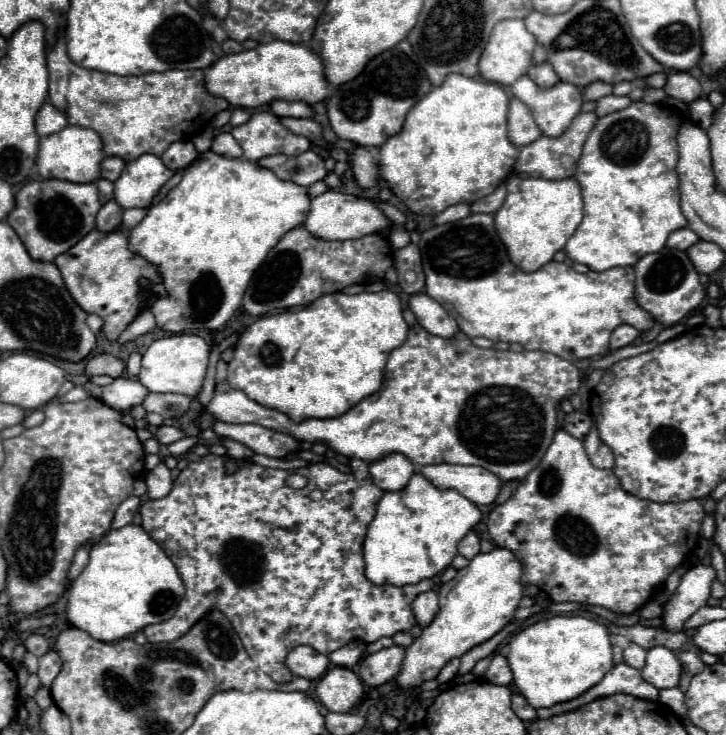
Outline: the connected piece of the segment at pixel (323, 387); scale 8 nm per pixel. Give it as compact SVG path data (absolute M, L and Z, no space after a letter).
M392 290L324 294L314 300L310 308L262 316L252 322L236 342L236 354L228 364L228 384L246 392L254 402L284 412L294 422L306 418L336 418L366 396L378 392L388 354L404 344L406 334L408 324L402 316L402 302Z

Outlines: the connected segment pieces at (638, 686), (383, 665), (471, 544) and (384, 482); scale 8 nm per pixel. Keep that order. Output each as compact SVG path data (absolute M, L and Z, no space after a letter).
M618 664L602 678L602 682L598 682L594 688L586 690L582 696L562 702L562 704L554 704L550 708L540 708L538 718L550 718L556 714L564 714L564 712L576 710L596 698L604 698L604 696L612 696L612 694L632 694L632 696L644 698L644 700L658 700L658 688L654 688L652 684L646 684L646 680L642 680L642 676L640 676L640 670L636 670L628 664Z
M390 646L366 656L360 662L360 678L368 686L382 686L390 682L402 668L406 650L402 646Z
M468 532L462 540L460 540L460 544L458 544L458 554L462 554L464 558L474 558L476 554L480 552L480 540L478 540L478 536L474 534L474 532Z
M388 454L370 464L372 482L382 490L402 490L414 472L416 466L402 454Z

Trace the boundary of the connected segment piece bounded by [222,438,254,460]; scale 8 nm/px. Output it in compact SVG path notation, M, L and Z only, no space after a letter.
M224 438L224 440L222 440L222 444L226 446L226 450L228 450L228 456L234 456L234 458L238 458L238 460L250 458L250 456L254 454L254 452L252 452L248 446L244 446L244 444L236 442L236 440L228 440L228 438Z

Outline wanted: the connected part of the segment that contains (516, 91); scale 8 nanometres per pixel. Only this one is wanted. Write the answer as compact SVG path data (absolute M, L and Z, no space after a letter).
M520 76L512 84L512 94L530 108L538 128L546 136L560 136L582 106L582 90L570 82L540 88L528 76Z

